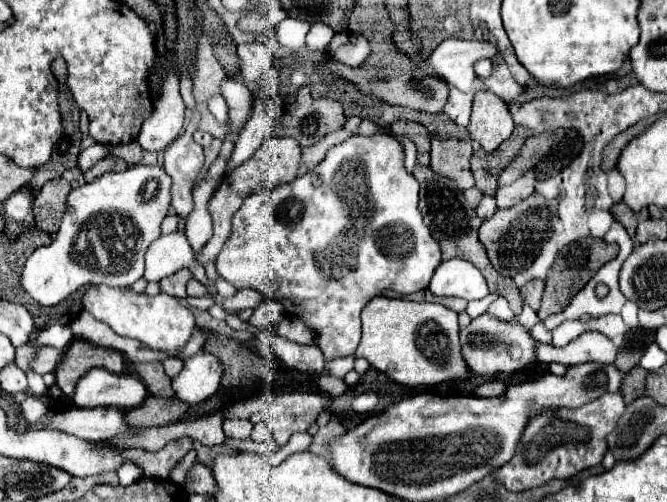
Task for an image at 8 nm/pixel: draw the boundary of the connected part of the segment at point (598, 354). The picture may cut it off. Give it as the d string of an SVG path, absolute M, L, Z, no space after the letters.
M584 332L580 338L576 338L564 348L536 342L536 358L548 364L550 362L560 362L564 366L576 366L584 362L612 364L616 360L616 354L618 354L616 344L598 332Z

